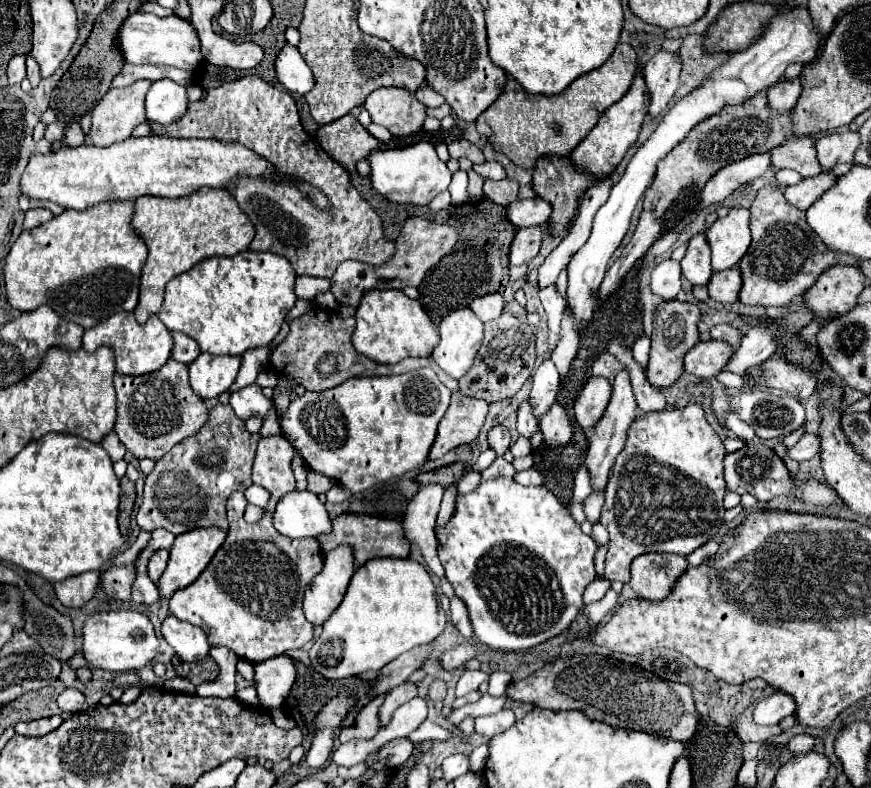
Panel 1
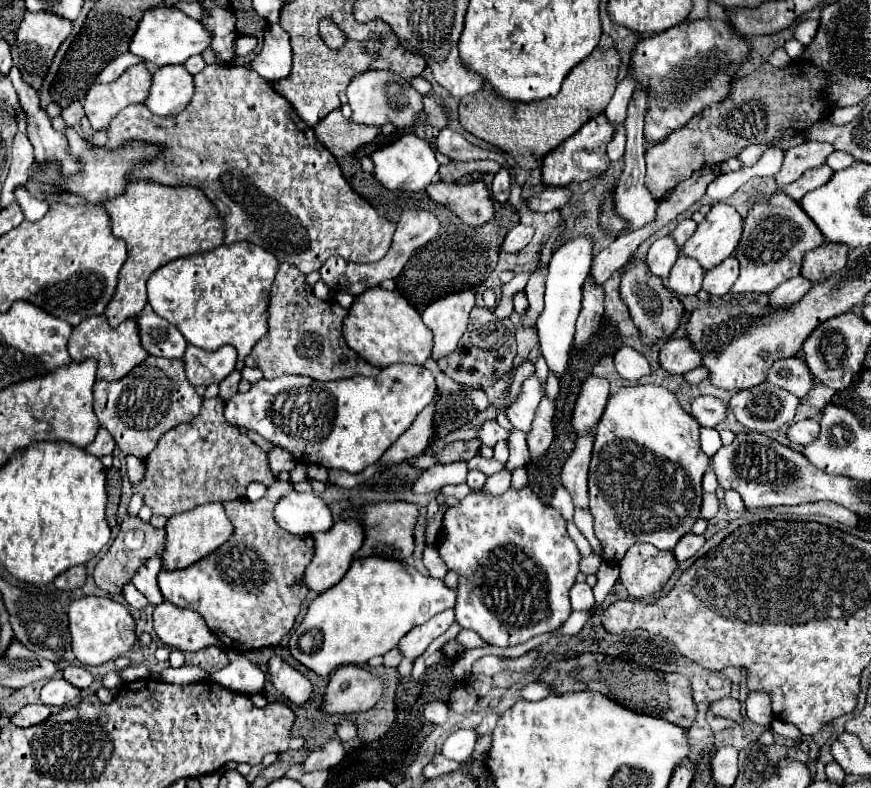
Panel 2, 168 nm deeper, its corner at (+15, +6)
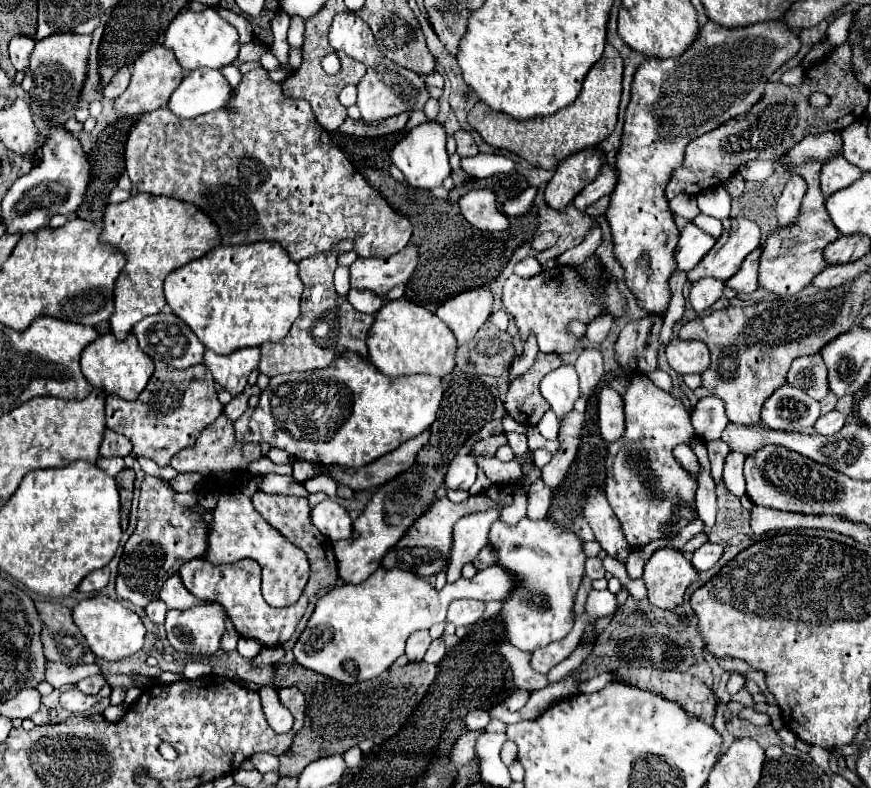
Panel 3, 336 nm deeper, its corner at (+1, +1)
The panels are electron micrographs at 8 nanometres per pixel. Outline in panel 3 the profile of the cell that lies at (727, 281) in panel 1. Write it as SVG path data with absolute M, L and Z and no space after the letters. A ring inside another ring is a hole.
M758 247L756 251L752 251L752 253L744 259L740 271L738 271L734 277L730 277L730 279L726 281L726 285L732 287L732 289L736 289L738 293L752 293L752 291L756 291L756 289L758 289L760 255L762 255L762 247Z

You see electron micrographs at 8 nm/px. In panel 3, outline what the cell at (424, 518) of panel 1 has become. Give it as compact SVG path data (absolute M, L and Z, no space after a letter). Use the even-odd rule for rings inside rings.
M460 455L450 463L450 471L446 475L444 485L448 489L464 489L464 491L468 491L476 481L476 471L478 471L478 467L476 467L474 459L470 459L468 455Z

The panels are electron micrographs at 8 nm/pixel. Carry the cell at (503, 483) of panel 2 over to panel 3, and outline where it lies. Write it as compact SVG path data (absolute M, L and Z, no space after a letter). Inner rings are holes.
M490 509L482 513L472 513L462 517L454 525L454 547L452 547L452 561L446 573L448 583L458 581L460 571L466 563L472 563L480 549L488 543L490 525L498 519L502 509Z

